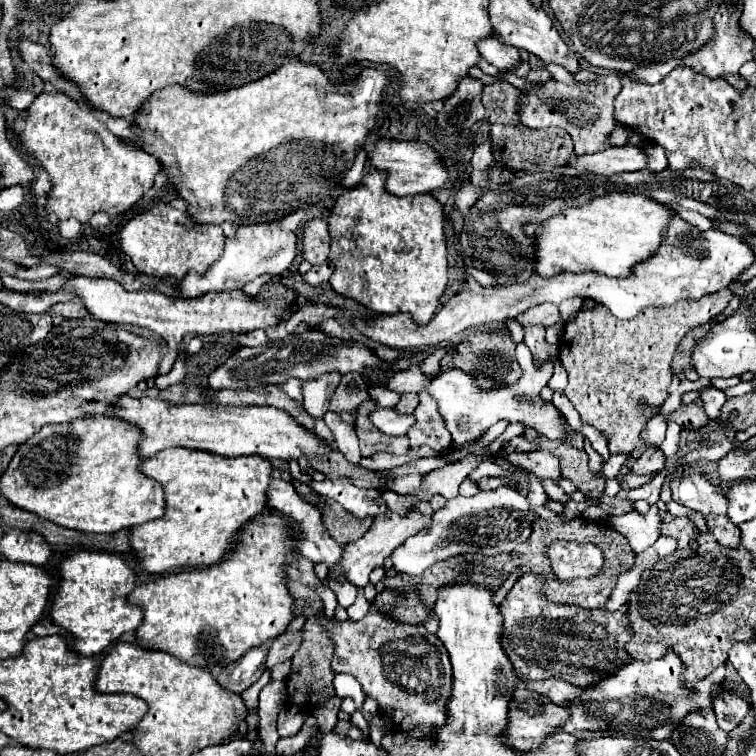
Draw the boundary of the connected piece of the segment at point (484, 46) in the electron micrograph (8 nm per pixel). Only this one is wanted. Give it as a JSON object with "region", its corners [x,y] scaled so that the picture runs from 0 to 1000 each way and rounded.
{"region":[[[642,50],[631,58],[636,74],[652,85],[657,93],[673,93],[679,87],[684,87],[689,82],[687,66],[684,63],[673,63],[671,58],[665,58],[660,50]]]}

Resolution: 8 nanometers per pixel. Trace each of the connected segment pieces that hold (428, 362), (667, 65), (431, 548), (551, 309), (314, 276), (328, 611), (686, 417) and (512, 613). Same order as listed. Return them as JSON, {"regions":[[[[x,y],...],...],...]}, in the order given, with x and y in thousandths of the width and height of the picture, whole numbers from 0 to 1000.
{"regions":[[[[582,460],[575,464],[575,468],[570,468],[567,474],[562,474],[562,476],[560,476],[557,487],[562,487],[565,497],[575,497],[575,492],[578,492],[578,487],[581,487],[581,476],[583,476],[583,474],[586,474],[587,470],[589,462]]],[[[882,79],[882,82],[872,82],[872,85],[848,87],[848,90],[837,93],[837,95],[832,95],[832,101],[840,101],[843,106],[851,106],[856,111],[864,111],[864,108],[877,106],[893,87],[896,87],[896,79]]],[[[663,643],[649,651],[634,651],[631,656],[623,659],[604,656],[594,661],[589,672],[573,680],[573,690],[567,696],[541,710],[541,714],[528,725],[522,725],[517,741],[525,757],[554,762],[575,743],[607,733],[631,730],[631,733],[655,735],[663,730],[673,730],[684,720],[694,717],[705,701],[705,690],[708,690],[708,677],[702,675],[694,656],[679,646]]],[[[713,402],[708,407],[700,407],[697,413],[692,413],[689,418],[684,418],[684,426],[697,434],[697,431],[705,431],[705,429],[716,429],[716,431],[729,431],[729,429],[737,429],[742,426],[742,418],[739,418],[739,410],[734,402]]],[[[435,344],[425,352],[414,352],[409,360],[401,364],[405,373],[409,373],[411,378],[422,378],[422,376],[430,376],[435,373],[435,365],[440,362],[440,349],[435,349]]],[[[434,775],[419,776],[417,782],[427,795],[431,815],[440,819],[443,815],[443,806],[447,800],[444,787]]],[[[922,526],[919,532],[909,534],[909,537],[898,537],[896,545],[888,548],[888,556],[893,556],[898,563],[903,566],[927,566],[935,561],[935,548],[933,548],[933,540],[930,540],[930,529]]],[[[692,759],[663,796],[663,812],[668,817],[663,847],[692,902],[739,897],[766,910],[782,910],[790,899],[808,894],[811,886],[832,876],[835,868],[827,852],[837,839],[829,810],[779,810],[755,799],[731,799],[718,786],[718,778],[718,762]]]]}

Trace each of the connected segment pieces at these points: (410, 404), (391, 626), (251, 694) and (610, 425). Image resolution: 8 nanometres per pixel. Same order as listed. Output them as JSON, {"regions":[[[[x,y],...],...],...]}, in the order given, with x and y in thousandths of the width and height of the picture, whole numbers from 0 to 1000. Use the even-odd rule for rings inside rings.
{"regions":[[[[530,521],[528,532],[525,532],[525,540],[530,545],[546,545],[554,534],[554,524],[552,521]]],[[[493,804],[475,823],[438,820],[430,823],[430,831],[443,847],[440,889],[470,894],[483,921],[493,921],[501,942],[515,947],[520,966],[557,966],[562,974],[570,974],[589,960],[589,952],[594,950],[589,931],[594,931],[599,892],[594,862],[575,839],[565,836],[562,828],[520,823]]],[[[352,885],[345,896],[327,913],[319,917],[319,921],[327,934],[328,943],[341,938],[341,923],[347,910],[358,901],[358,889]]],[[[956,381],[927,397],[901,397],[885,407],[853,407],[837,423],[816,423],[803,407],[790,402],[782,410],[769,410],[761,423],[747,429],[739,458],[739,476],[753,492],[747,521],[769,548],[769,556],[803,579],[808,601],[869,593],[853,587],[848,571],[885,526],[888,479],[896,458],[911,437],[954,415],[970,392],[967,381]]]]}

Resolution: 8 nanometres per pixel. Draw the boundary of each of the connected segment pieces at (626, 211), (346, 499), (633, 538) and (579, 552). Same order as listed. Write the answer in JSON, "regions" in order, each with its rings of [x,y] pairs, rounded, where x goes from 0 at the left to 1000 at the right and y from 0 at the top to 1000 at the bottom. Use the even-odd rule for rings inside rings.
{"regions":[[[[800,257],[766,275],[747,275],[718,296],[697,296],[694,307],[710,317],[710,360],[716,365],[739,365],[742,360],[795,360],[808,368],[824,368],[843,349],[866,339],[877,323],[877,307],[885,302],[893,278],[858,265],[848,257]]],[[[430,632],[427,638],[411,638],[411,646],[443,664],[448,664],[456,675],[462,675],[475,688],[485,683],[501,683],[507,675],[512,675],[504,651],[499,648],[483,648],[472,646],[462,632]]],[[[861,669],[861,675],[856,680],[832,677],[819,685],[808,685],[808,696],[829,709],[835,728],[840,733],[848,733],[866,720],[866,714],[874,706],[874,693],[877,693],[877,688],[872,685],[869,669]]],[[[734,714],[724,725],[724,735],[737,767],[758,767],[766,762],[782,765],[795,757],[800,746],[800,735],[787,720]]]]}

